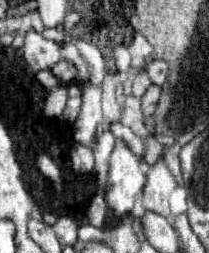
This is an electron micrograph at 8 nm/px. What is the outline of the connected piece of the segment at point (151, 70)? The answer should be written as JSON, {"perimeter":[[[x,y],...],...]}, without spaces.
{"perimeter":[[[154,60],[154,62],[150,62],[150,64],[148,64],[146,72],[148,72],[148,76],[150,76],[152,84],[156,84],[156,86],[162,86],[162,84],[166,82],[168,64],[166,64],[164,60]]]}

